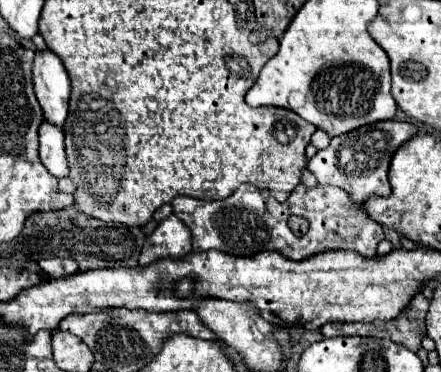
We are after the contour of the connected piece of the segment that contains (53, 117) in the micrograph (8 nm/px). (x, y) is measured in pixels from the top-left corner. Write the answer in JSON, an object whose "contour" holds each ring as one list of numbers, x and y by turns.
{"contour":[[52,51,36,53,34,59,34,91,44,111,44,119,56,127,62,127,68,117,70,79,58,55]]}

